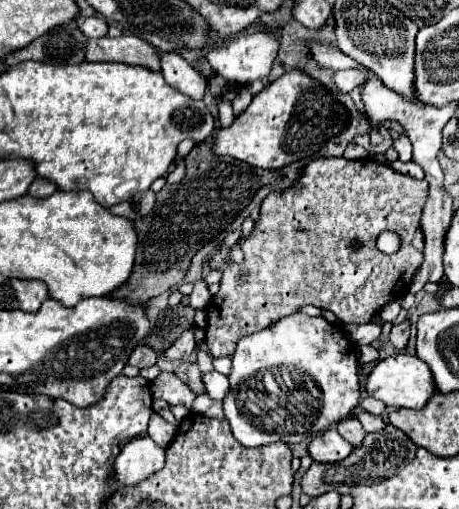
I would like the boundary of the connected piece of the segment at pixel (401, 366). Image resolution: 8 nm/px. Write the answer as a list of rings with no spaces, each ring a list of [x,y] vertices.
[[[395,354],[391,358],[381,360],[373,368],[373,372],[367,378],[367,392],[369,396],[383,400],[387,406],[421,410],[427,404],[427,400],[431,400],[431,396],[435,394],[435,384],[431,380],[431,370],[427,368],[427,364],[423,364],[423,360],[409,354]]]

